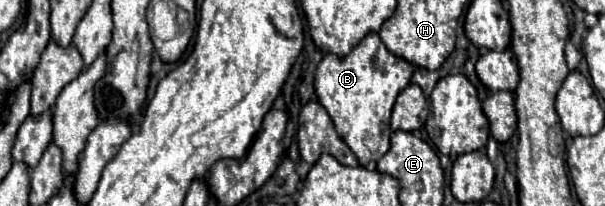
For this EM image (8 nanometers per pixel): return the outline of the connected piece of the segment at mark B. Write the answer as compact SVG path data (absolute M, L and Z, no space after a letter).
M375 33L367 35L347 57L339 59L337 55L329 53L317 65L317 71L315 71L315 95L317 95L319 103L327 109L327 113L329 113L333 125L335 125L337 135L357 155L361 167L365 167L369 161L377 161L379 157L383 157L389 151L391 109L393 109L393 103L395 103L397 95L409 85L411 75L413 75L413 65L407 63L401 57L391 55L387 51L387 47L381 43L379 35L375 35Z

